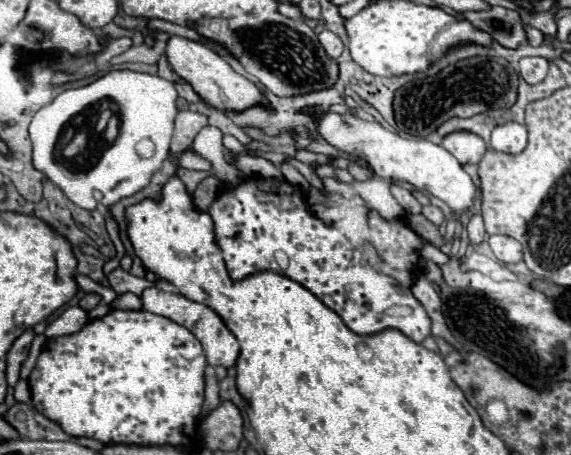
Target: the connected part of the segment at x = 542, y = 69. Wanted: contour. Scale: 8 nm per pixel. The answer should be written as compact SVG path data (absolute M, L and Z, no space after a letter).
M526 57L520 61L520 75L526 83L540 83L546 77L548 59L544 57Z

